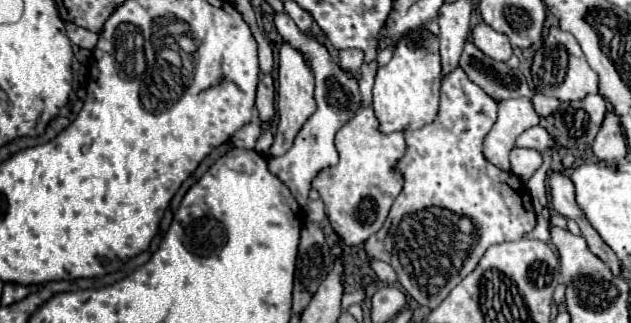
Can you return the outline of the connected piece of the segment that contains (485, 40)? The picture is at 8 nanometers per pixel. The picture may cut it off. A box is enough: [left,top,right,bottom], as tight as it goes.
[473,24,513,62]

